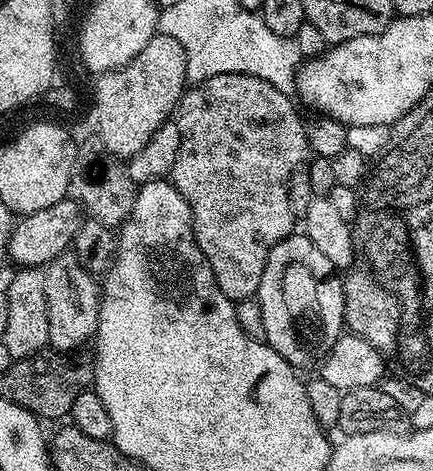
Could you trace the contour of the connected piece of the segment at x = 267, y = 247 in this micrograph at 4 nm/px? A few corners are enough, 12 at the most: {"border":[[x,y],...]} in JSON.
{"border":[[228,73],[176,108],[172,182],[235,301],[295,230],[310,145],[270,79]]}

